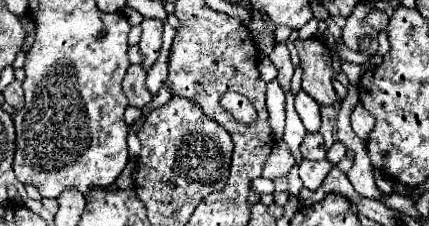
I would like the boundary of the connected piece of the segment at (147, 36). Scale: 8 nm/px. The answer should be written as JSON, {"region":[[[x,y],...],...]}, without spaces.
{"region":[[[150,19],[150,21],[142,21],[142,47],[140,47],[140,53],[144,53],[144,69],[148,71],[154,61],[158,59],[158,51],[160,51],[160,45],[162,45],[162,33],[164,33],[164,27],[162,27],[162,21],[156,21],[156,19]]]}

